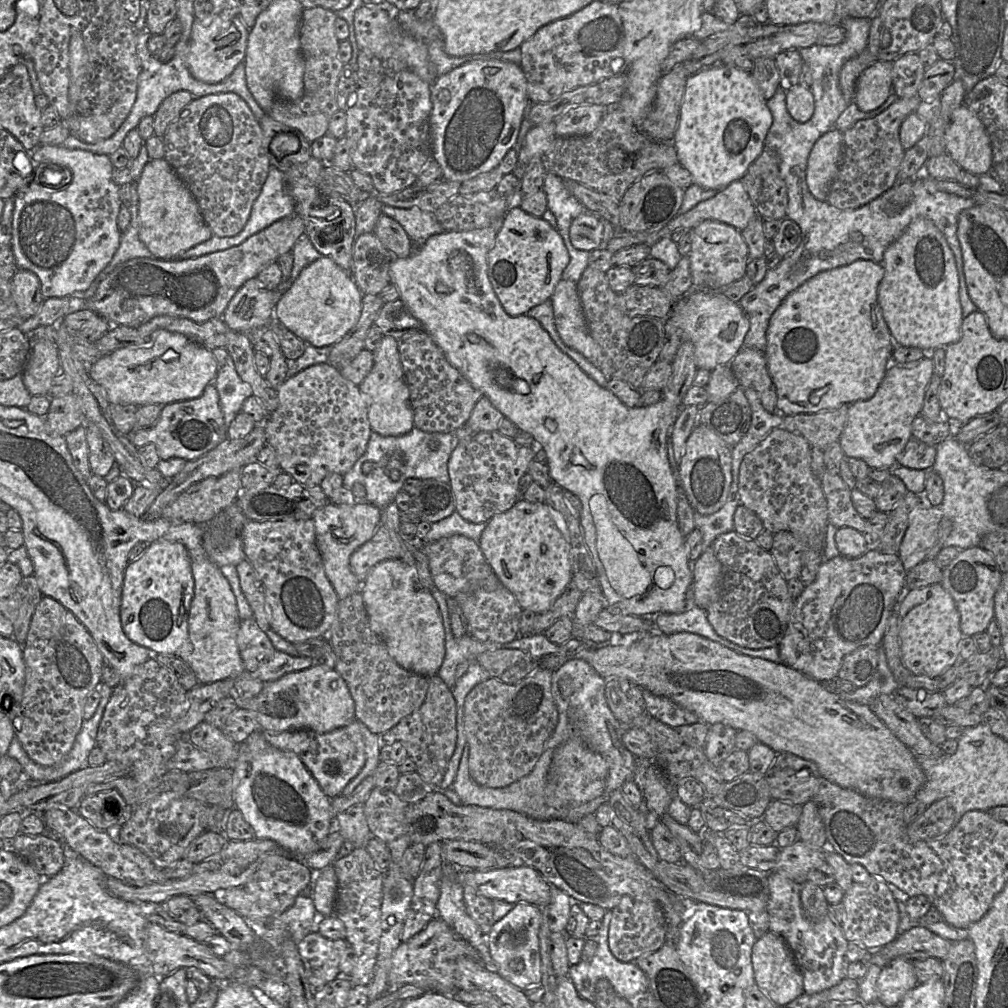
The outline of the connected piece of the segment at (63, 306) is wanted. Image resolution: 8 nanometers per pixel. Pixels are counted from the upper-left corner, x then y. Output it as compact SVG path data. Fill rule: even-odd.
M74 296L45 298L39 311L19 325L19 330L25 334L41 326L54 325L57 320L73 312L86 309L86 300Z

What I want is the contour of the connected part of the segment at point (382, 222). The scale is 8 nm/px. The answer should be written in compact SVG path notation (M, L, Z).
M381 214L373 233L396 258L406 258L413 252L413 243L404 228L391 217Z

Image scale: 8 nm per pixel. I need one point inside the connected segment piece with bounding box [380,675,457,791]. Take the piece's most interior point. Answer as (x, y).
(429, 734)

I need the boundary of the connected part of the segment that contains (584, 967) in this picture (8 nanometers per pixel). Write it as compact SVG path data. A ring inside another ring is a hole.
M573 900L573 904L577 905L591 921L601 920L602 922L602 929L595 938L598 944L597 951L591 961L583 962L581 960L579 963L570 965L569 967L568 977L574 984L579 996L594 1003L597 981L607 979L619 996L627 1001L638 999L648 990L648 978L635 962L621 962L617 960L609 950L608 932L612 920L612 910L605 910L597 905L578 900Z

